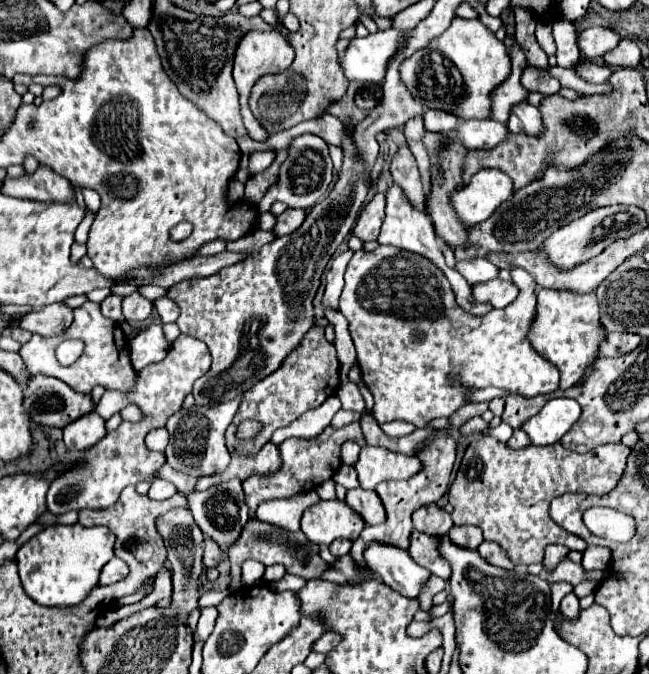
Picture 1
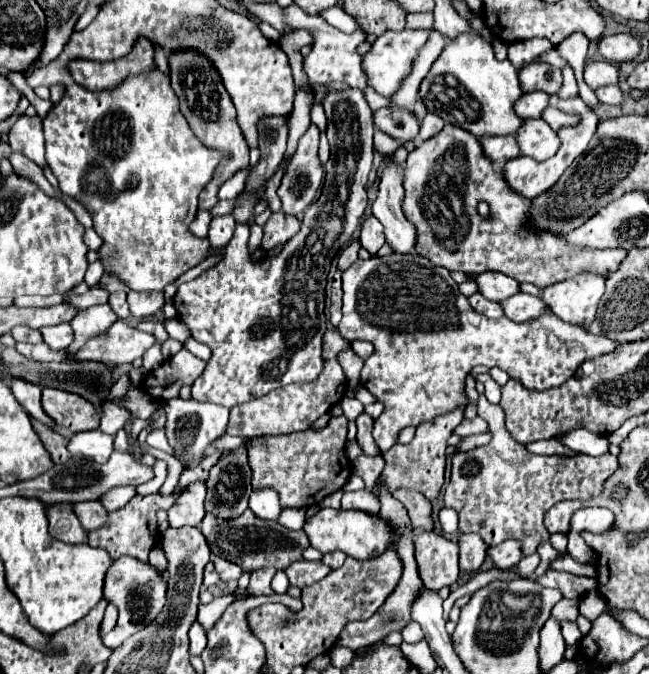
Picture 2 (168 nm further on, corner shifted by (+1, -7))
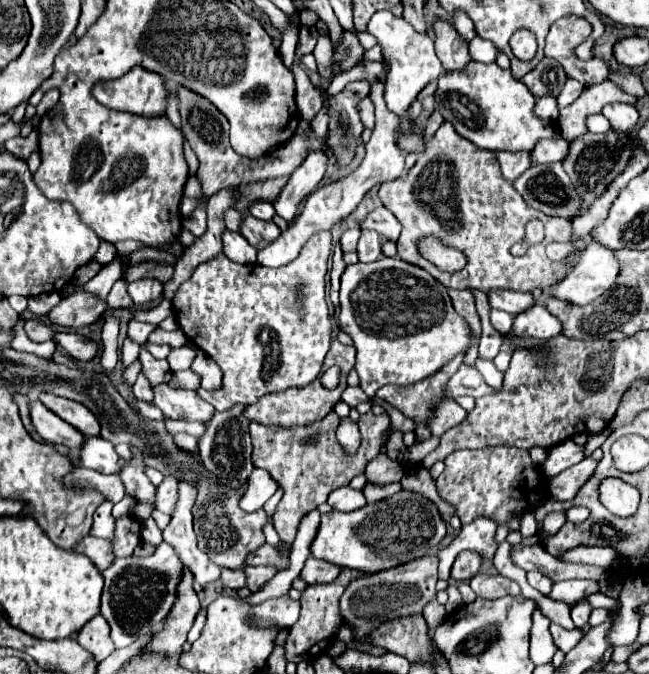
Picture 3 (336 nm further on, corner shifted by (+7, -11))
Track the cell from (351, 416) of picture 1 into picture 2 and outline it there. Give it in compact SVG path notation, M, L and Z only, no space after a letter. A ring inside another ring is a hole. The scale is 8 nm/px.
M344 397L342 399L342 409L344 409L344 415L350 419L350 421L354 421L362 411L364 411L364 405L358 401L358 399L350 399L350 397Z

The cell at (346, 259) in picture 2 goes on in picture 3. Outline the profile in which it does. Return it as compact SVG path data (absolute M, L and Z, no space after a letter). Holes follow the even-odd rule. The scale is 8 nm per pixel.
M354 227L354 229L348 229L348 231L344 231L344 235L342 235L342 239L340 239L342 251L344 251L344 253L356 251L358 239L360 239L360 229L358 229L358 227Z

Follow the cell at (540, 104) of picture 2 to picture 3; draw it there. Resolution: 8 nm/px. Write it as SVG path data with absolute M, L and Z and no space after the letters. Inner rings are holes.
M552 95L540 97L540 99L536 101L534 113L540 115L540 119L552 119L552 121L556 121L556 119L558 119L558 105L556 105L556 99L554 99Z

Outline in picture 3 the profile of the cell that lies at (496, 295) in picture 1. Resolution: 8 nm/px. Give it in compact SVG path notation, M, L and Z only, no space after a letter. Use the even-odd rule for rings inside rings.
M536 303L528 307L528 311L516 315L512 323L512 331L516 335L540 337L540 339L552 339L560 333L560 329L562 329L560 321L552 317L552 313L542 303Z

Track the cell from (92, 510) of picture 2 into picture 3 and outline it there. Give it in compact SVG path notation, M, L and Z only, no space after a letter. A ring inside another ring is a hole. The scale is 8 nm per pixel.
M104 501L96 509L90 535L92 537L102 537L102 539L112 539L112 535L114 535L114 517L112 517L112 503L110 501Z

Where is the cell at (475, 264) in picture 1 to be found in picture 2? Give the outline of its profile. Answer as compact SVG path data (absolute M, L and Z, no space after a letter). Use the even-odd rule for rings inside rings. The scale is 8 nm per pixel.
M482 273L476 277L480 293L490 301L504 301L516 293L520 293L520 283L506 275L498 273Z

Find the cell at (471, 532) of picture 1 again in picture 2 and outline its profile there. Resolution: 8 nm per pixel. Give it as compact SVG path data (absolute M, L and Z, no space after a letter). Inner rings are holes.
M476 533L460 535L460 571L478 571L486 559L488 543Z

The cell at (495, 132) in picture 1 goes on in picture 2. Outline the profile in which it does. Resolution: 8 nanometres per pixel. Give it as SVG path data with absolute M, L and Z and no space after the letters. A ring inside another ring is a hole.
M514 135L508 137L490 137L482 139L482 147L486 151L486 157L494 163L494 167L502 169L506 161L516 159L520 155L520 147Z

